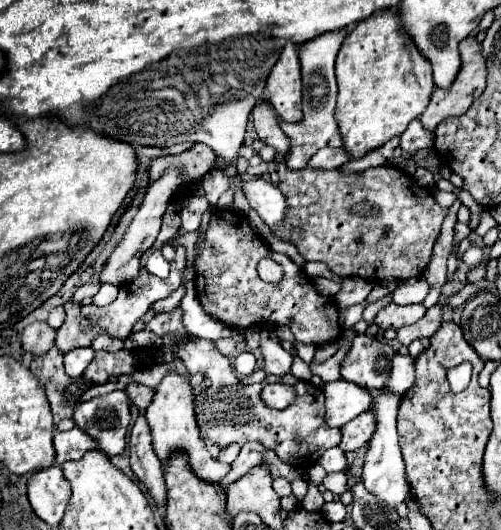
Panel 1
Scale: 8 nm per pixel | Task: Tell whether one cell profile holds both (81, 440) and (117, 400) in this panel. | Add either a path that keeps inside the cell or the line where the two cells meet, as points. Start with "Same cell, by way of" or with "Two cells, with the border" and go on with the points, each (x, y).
Two cells, with the border (76, 425), (79, 426), (79, 428), (86, 430), (92, 437), (96, 438), (98, 449)

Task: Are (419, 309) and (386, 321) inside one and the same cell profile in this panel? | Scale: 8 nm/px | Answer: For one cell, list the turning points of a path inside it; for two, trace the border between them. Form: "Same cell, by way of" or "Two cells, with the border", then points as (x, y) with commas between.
Same cell, by way of (402, 312)

